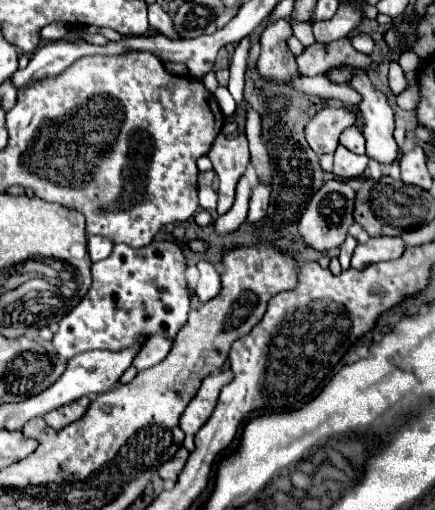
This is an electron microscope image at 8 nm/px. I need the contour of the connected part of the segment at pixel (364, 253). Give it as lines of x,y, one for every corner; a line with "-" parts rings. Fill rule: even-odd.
378,236
370,238
366,244
358,244
352,256
352,268
360,270
376,262
384,260
396,260
402,256
406,244
402,238
390,238
390,236

